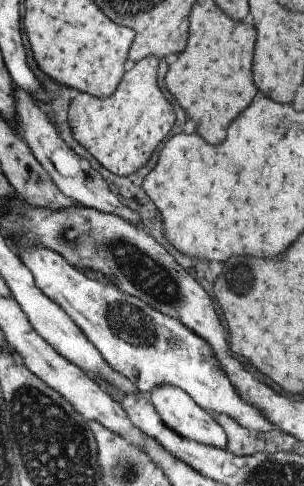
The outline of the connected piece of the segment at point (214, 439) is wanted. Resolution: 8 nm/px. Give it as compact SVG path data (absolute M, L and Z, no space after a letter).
M160 385L154 387L147 394L151 405L155 408L160 420L178 436L203 445L210 445L217 449L224 449L227 443L227 436L222 427L215 421L212 414L203 411L191 398L178 387Z

